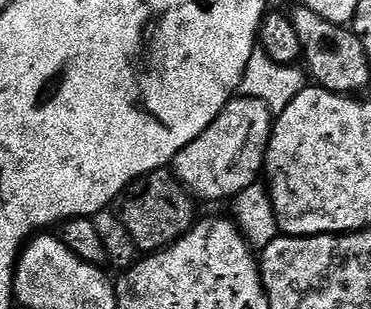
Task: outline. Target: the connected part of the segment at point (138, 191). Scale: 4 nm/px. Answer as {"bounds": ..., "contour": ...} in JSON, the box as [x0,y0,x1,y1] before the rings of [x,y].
{"bounds":[118,169,198,252],"contour":[[[171,169],[155,170],[145,178],[138,178],[121,195],[118,206],[120,219],[134,238],[137,251],[155,252],[172,246],[178,239],[191,230],[198,221],[197,203],[193,195],[184,189],[180,179]]]}

